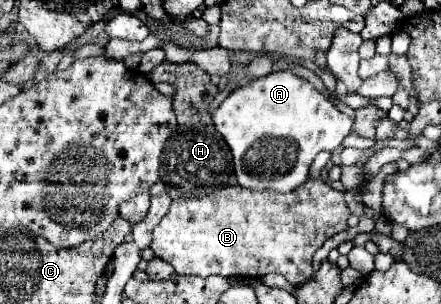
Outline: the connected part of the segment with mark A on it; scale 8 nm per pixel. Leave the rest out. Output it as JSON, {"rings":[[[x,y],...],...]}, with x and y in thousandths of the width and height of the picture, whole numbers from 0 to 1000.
{"rings":[[[615,237],[556,283],[542,283],[519,322],[497,342],[492,362],[483,362],[478,388],[488,428],[524,487],[537,599],[556,618],[619,618],[633,632],[655,632],[683,612],[701,579],[701,546],[714,526],[719,500],[755,500],[764,480],[773,480],[800,408],[800,395],[787,375],[769,368],[719,289],[710,289],[692,257],[664,237]]]}

